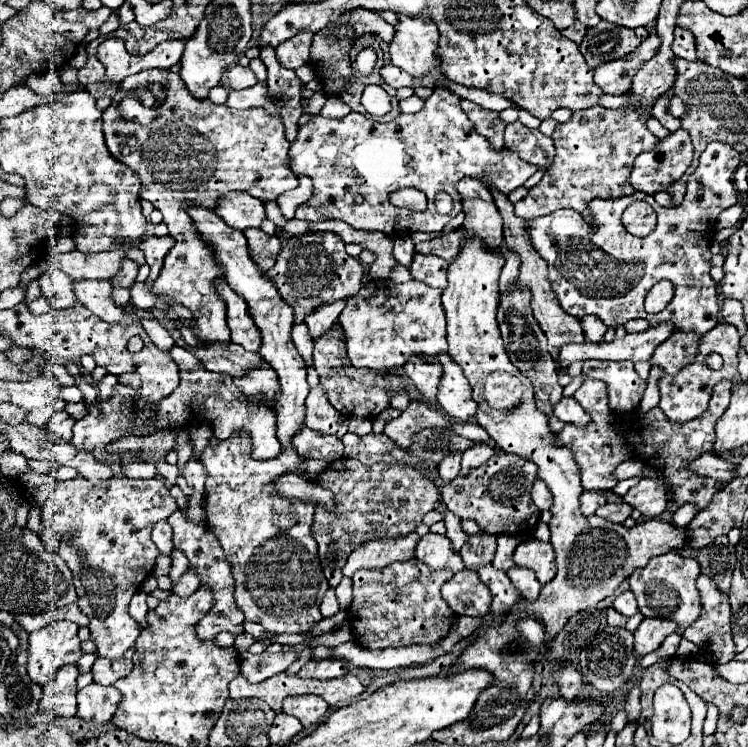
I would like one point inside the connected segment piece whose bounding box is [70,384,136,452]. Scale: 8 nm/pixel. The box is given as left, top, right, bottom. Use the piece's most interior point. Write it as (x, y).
(109, 422)

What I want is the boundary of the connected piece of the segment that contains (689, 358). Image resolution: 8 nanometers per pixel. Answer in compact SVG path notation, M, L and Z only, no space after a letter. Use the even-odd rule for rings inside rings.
M676 332L672 340L666 340L654 352L650 364L658 364L666 374L674 376L680 368L694 362L700 338L702 336L696 332Z

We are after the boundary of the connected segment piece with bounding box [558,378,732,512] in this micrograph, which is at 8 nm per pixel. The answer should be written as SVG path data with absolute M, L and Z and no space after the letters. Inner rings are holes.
M586 378L584 384L574 392L574 398L590 414L592 422L584 428L566 424L564 430L558 434L558 440L560 444L570 446L572 452L576 454L576 462L582 468L584 490L594 490L594 488L612 490L618 484L618 478L614 476L616 466L628 458L638 458L638 460L644 460L646 466L658 470L668 480L670 500L667 503L667 509L670 512L676 512L684 504L694 504L700 512L710 504L712 496L722 486L720 482L708 480L704 476L696 476L692 470L688 472L688 464L694 462L698 456L714 450L714 442L716 442L714 424L726 412L731 394L732 381L720 380L712 390L712 398L704 416L698 416L696 420L690 420L688 424L672 424L664 416L664 412L660 412L658 406L646 414L642 414L640 410L632 410L626 414L618 414L610 410L606 384L596 378ZM626 450L630 450L632 454L626 454Z

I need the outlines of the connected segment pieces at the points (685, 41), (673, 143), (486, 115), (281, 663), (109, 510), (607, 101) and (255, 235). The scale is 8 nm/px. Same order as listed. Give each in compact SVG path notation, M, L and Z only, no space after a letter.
M676 28L672 50L676 56L684 60L696 60L696 42L694 42L692 32L688 32L686 28Z
M680 128L672 136L660 140L652 152L644 152L636 158L630 182L636 190L646 194L666 190L686 172L692 162L692 154L690 134Z
M462 100L460 104L462 104L462 110L468 114L468 118L474 122L476 132L486 136L490 140L490 144L496 150L500 150L504 146L506 124L498 118L498 112L484 112L484 108L480 108L478 104L472 104L468 100Z
M288 650L288 652L278 652L278 654L270 654L270 652L262 652L262 654L242 654L240 666L242 666L242 676L248 682L262 682L270 676L276 676L280 672L284 672L296 658L298 658L298 650Z
M76 476L74 480L60 482L52 498L46 502L40 538L44 540L46 548L54 550L74 574L78 606L90 618L90 640L98 646L98 656L122 658L124 652L136 642L140 628L136 620L130 618L128 604L134 592L138 592L142 582L150 576L148 568L154 568L160 554L150 538L154 524L160 518L168 518L176 510L176 500L170 496L168 486L162 480L130 480L126 476L110 478L104 484L88 484L86 480L80 480L80 476Z
M624 94L624 96L600 96L602 100L598 102L600 106L604 108L620 108L622 104L630 102L630 94Z
M248 228L244 230L244 236L248 240L248 252L254 264L264 272L272 268L282 250L282 240L278 236L264 234L260 228Z

